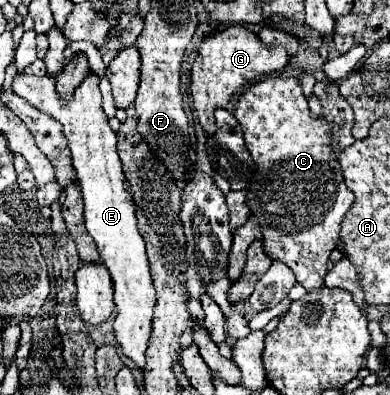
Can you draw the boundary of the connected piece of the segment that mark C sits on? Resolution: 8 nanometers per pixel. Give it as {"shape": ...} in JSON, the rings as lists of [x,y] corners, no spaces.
{"shape":[[[284,74],[268,76],[248,88],[234,116],[258,166],[256,180],[248,188],[248,206],[264,230],[264,250],[274,260],[288,264],[308,292],[324,288],[328,256],[340,240],[340,224],[354,202],[330,148],[326,120],[310,116],[298,78]]]}

